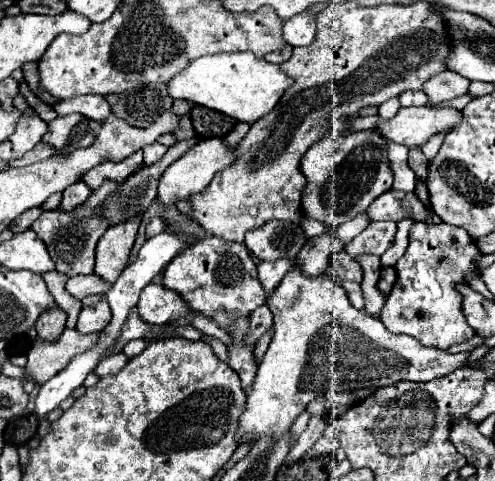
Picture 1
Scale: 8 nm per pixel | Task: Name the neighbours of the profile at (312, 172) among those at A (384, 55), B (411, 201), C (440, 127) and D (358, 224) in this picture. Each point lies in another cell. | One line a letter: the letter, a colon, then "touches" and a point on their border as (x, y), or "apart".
A: touches (303, 174)
B: touches (376, 197)
C: touches (383, 135)
D: touches (346, 221)

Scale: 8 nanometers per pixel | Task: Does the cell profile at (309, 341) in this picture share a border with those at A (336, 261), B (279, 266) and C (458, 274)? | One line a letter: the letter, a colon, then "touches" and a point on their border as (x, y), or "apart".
A: touches (334, 275)
B: touches (281, 281)
C: touches (409, 335)

